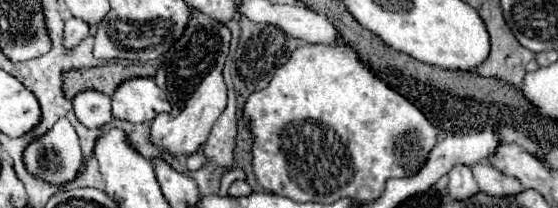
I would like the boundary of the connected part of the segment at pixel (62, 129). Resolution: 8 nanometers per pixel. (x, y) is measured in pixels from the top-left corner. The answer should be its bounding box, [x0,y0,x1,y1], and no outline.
[23,119,83,185]

